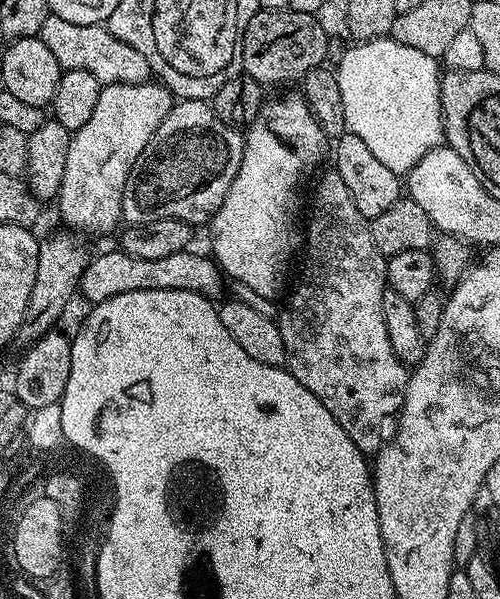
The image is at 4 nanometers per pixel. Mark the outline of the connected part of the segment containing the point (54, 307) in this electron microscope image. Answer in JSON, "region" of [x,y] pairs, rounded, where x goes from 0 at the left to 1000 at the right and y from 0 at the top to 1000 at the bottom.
{"region":[[[106,391],[100,397],[84,396],[78,402],[78,454],[70,454],[70,481],[62,481],[62,501],[54,508],[50,539],[34,551],[32,576],[56,581],[116,543],[130,509],[156,489],[162,462],[174,447],[182,419],[162,404],[152,404],[148,392]]]}

